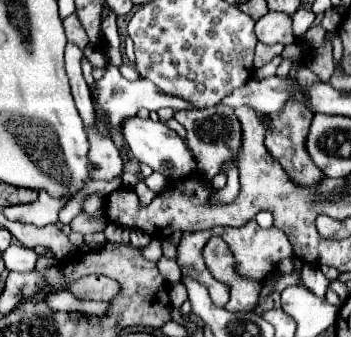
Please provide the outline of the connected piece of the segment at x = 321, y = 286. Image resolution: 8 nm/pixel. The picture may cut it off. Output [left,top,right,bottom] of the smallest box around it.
[301,263,330,298]

